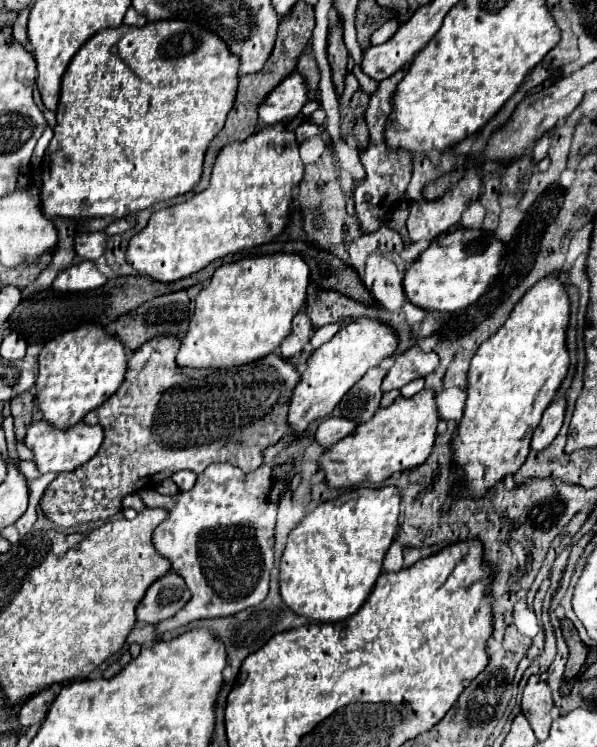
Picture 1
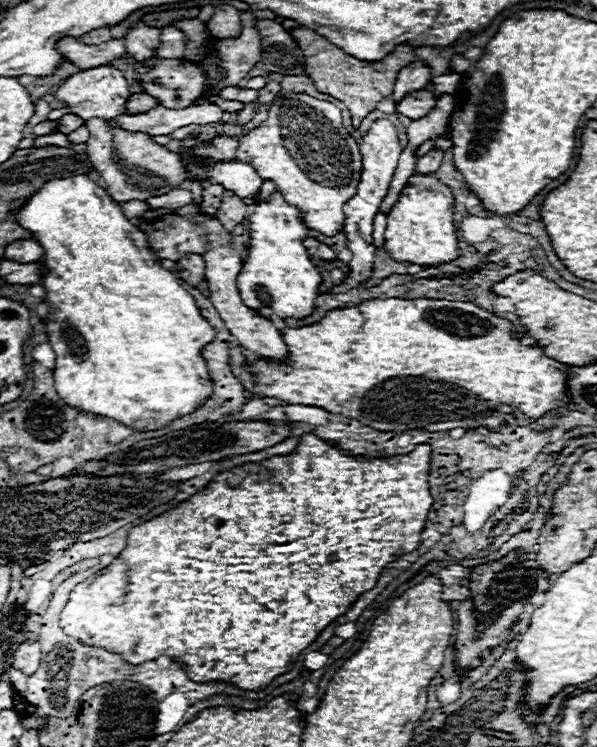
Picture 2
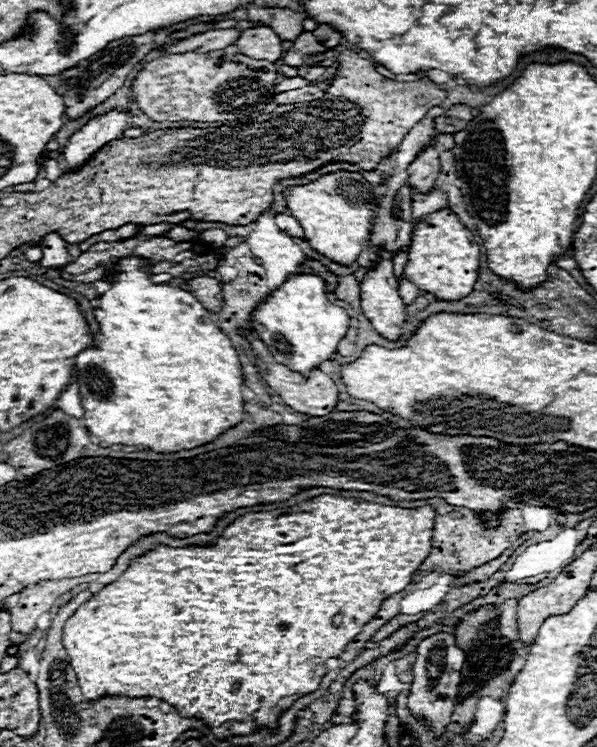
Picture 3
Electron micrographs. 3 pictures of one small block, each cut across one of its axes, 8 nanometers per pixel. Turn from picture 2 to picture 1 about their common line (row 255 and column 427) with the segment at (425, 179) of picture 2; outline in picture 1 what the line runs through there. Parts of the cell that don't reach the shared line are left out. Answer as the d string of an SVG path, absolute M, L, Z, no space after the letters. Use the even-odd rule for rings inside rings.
M424 388L412 398L400 396L392 406L380 408L376 416L364 424L358 424L350 436L342 438L338 444L324 452L320 458L320 468L326 472L326 482L332 488L346 488L362 482L380 484L394 472L420 466L432 452L440 420L442 418L436 406L436 392Z

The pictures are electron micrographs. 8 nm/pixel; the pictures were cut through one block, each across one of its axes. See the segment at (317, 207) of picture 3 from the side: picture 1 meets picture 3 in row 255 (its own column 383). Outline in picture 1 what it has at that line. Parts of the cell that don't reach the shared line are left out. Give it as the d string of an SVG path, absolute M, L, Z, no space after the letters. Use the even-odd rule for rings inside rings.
M360 318L342 326L330 342L322 344L310 356L308 368L302 372L302 380L298 382L290 400L290 412L288 412L290 426L296 432L302 432L314 420L326 418L336 408L340 398L364 376L364 372L368 372L372 366L378 366L384 358L392 356L396 348L398 348L398 334L394 332L392 326L380 320Z

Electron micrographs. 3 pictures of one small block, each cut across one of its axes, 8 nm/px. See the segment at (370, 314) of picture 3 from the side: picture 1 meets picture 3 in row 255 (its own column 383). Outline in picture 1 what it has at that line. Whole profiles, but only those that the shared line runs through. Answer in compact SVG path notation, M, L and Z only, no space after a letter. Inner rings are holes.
M412 346L410 350L406 350L400 356L396 356L394 366L384 376L382 390L390 392L394 388L406 386L408 382L412 382L412 380L416 380L420 376L428 376L430 372L436 370L438 362L440 360L438 360L436 352L424 352L422 348Z

